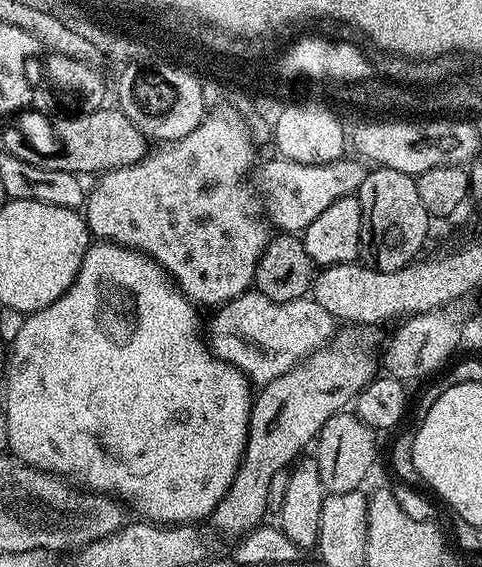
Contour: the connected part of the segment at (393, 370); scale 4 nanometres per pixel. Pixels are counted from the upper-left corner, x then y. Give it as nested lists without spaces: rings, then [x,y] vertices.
[[[456,306],[435,308],[433,311],[407,317],[399,323],[384,348],[384,356],[382,352],[385,371],[396,379],[411,382],[438,371],[443,365],[444,368],[447,365],[446,360],[453,354],[462,338],[462,314],[458,309]]]

